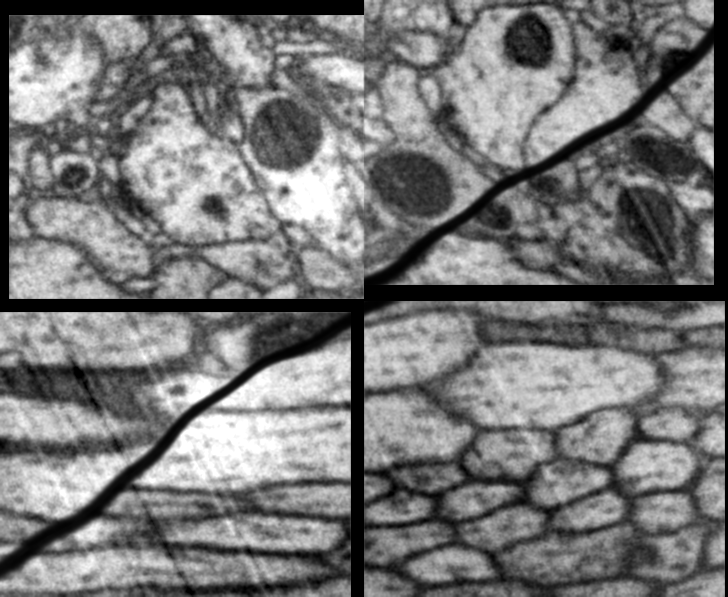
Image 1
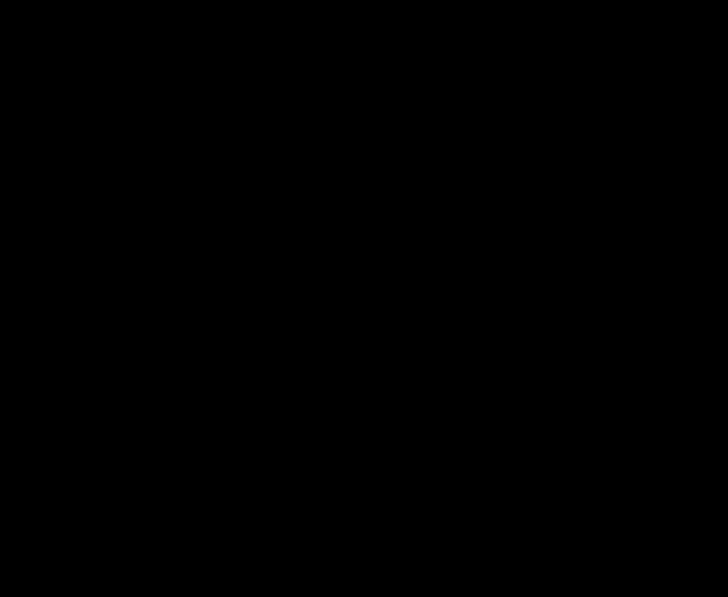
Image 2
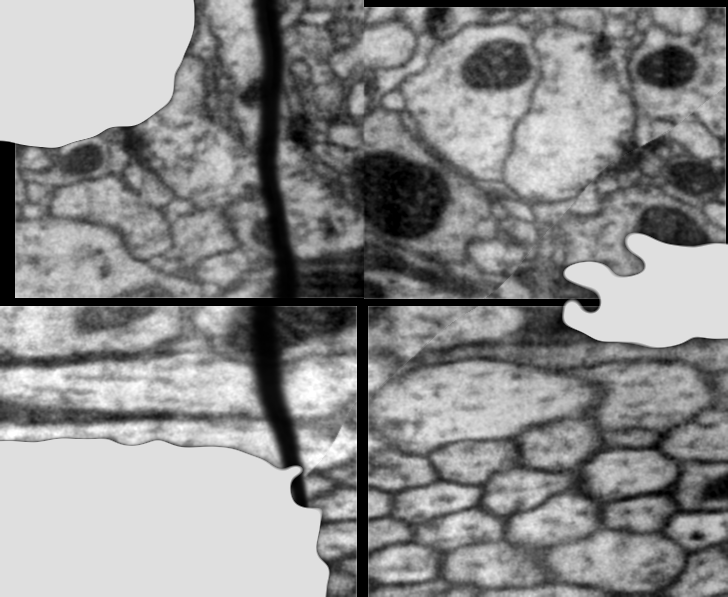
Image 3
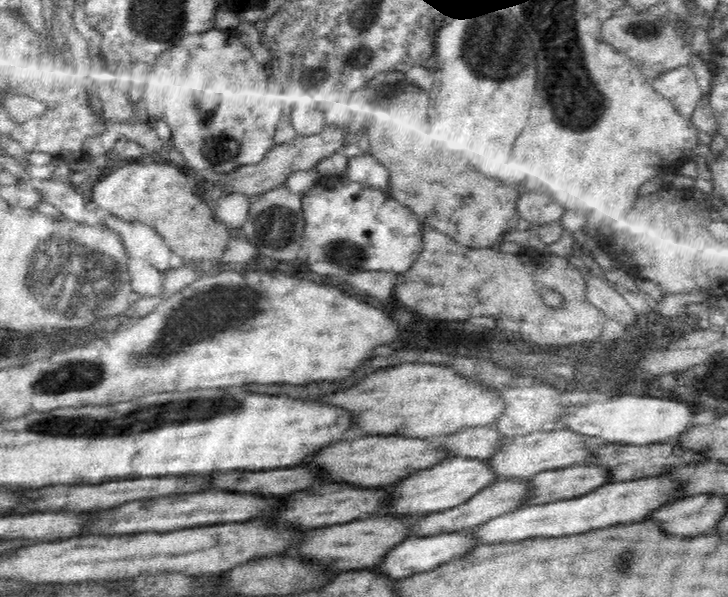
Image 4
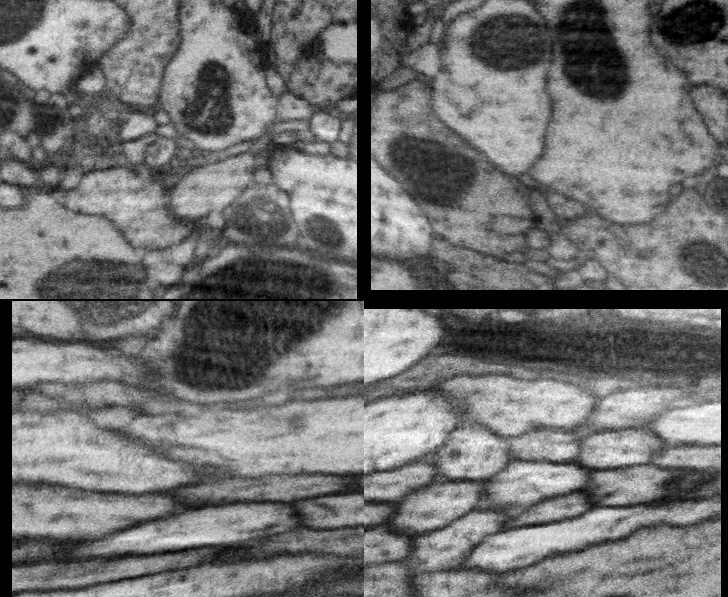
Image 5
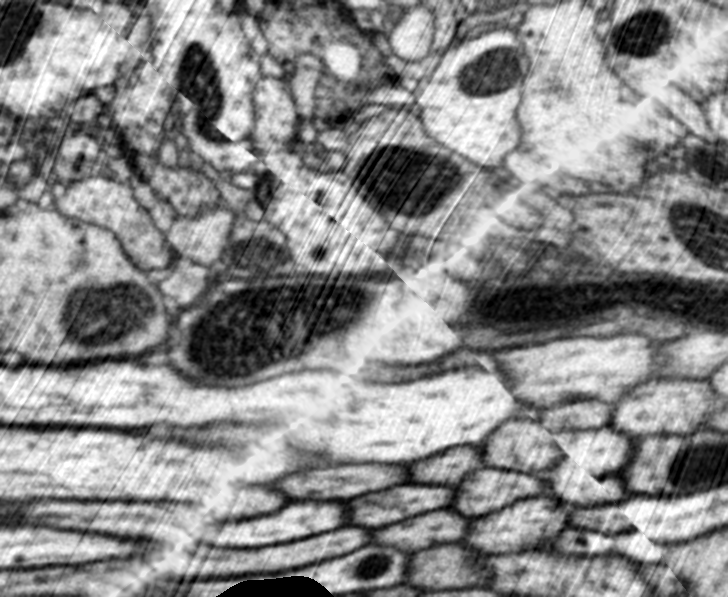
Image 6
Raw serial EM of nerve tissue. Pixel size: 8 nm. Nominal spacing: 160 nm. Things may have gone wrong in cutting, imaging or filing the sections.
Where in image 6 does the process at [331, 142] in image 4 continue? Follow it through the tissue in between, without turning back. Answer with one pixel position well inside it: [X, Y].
[202, 240]

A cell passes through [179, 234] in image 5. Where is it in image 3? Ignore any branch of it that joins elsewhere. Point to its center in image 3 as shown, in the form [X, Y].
[106, 200]

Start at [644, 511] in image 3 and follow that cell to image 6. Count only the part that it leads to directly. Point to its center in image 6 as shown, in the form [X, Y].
[607, 520]

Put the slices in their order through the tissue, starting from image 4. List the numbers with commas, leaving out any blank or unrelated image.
4, 5, 6, 3, 1

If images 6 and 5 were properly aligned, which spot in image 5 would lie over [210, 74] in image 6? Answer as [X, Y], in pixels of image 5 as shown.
[224, 73]

